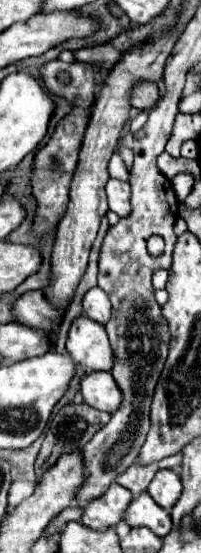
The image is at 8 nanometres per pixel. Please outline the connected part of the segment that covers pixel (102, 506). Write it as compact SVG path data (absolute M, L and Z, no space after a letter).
M111 484L109 490L91 500L87 506L83 506L83 516L81 516L81 522L93 530L103 530L103 528L109 528L117 522L121 522L121 516L127 508L127 502L133 500L133 494L119 486L119 484Z

